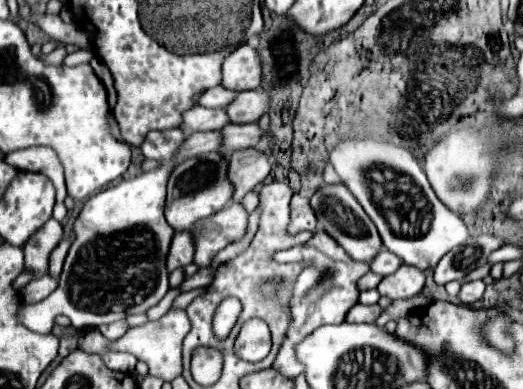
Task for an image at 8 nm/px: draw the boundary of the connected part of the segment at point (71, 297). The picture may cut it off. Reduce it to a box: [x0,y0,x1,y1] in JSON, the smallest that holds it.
[18,129,186,333]

